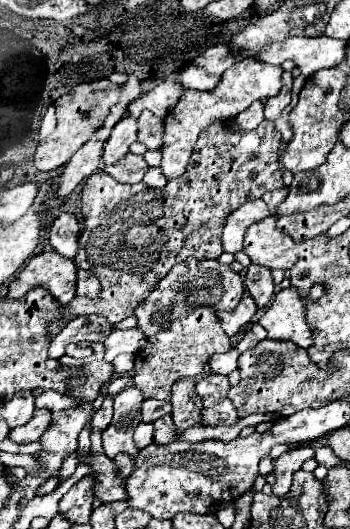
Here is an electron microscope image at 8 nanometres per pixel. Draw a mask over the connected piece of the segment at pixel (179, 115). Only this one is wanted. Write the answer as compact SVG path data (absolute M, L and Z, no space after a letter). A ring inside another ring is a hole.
M243 59L231 65L223 75L219 85L213 91L197 91L187 89L179 103L171 109L171 113L165 117L165 131L163 131L163 145L161 145L161 169L167 179L175 179L185 173L185 167L189 163L193 145L197 141L197 135L209 127L217 119L231 119L237 117L243 109L247 109L253 101L265 101L267 97L273 97L281 89L281 73L283 69L277 65L269 65L257 59Z

